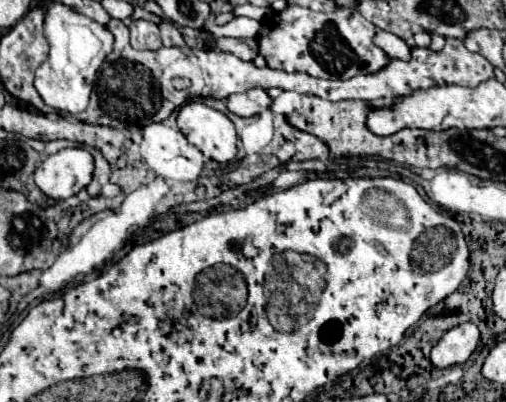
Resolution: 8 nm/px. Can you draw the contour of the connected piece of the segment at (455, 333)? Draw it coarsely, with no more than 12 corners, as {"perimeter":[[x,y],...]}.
{"perimeter":[[475,323],[449,329],[431,349],[431,363],[445,369],[477,349]]}

